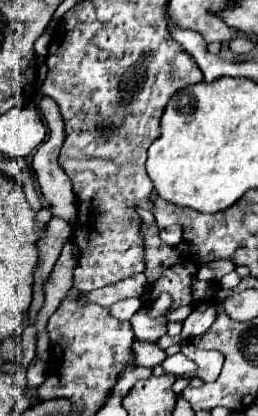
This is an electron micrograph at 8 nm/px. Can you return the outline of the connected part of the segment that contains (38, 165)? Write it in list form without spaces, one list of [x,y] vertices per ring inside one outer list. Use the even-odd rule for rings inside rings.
[[[36,97],[34,103],[40,107],[40,111],[44,113],[46,121],[48,121],[48,127],[50,127],[50,137],[48,141],[44,141],[36,155],[34,155],[34,161],[32,161],[32,169],[36,173],[36,179],[40,183],[40,189],[44,193],[44,197],[52,203],[52,211],[54,215],[62,217],[64,221],[70,221],[74,215],[76,215],[76,205],[74,205],[74,191],[72,191],[72,183],[70,183],[70,177],[64,173],[64,169],[60,167],[58,163],[58,153],[60,153],[60,147],[66,139],[66,131],[64,131],[64,119],[56,107],[56,103],[50,99],[50,97]]]

